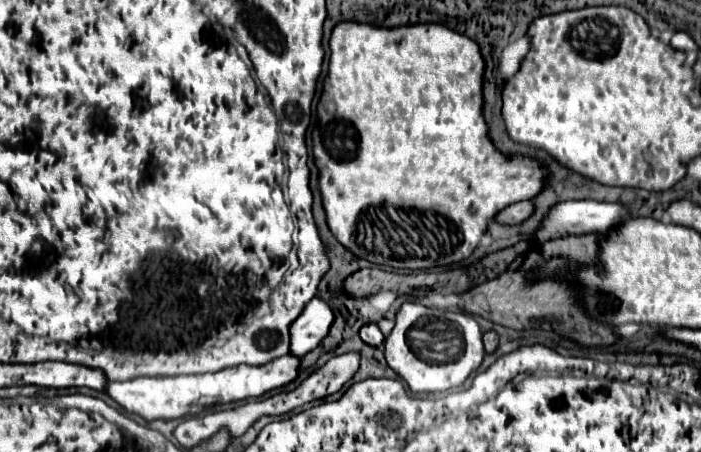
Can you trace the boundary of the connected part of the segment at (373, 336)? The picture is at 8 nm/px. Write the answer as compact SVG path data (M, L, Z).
M369 323L365 327L361 327L361 339L373 347L381 347L385 341L385 335L381 333L381 329L375 323Z

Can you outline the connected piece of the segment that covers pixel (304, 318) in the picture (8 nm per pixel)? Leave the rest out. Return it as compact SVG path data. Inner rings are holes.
M313 297L313 301L309 301L309 305L303 309L301 317L297 317L297 321L293 323L291 353L303 357L313 351L327 337L333 319L335 315L331 307L323 299Z

